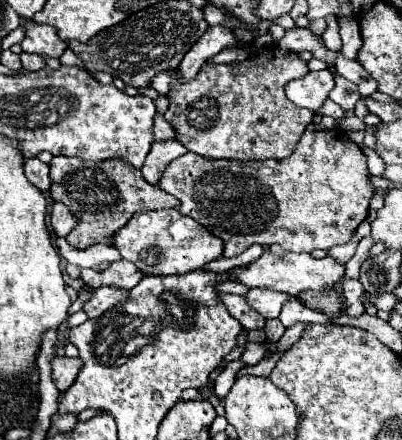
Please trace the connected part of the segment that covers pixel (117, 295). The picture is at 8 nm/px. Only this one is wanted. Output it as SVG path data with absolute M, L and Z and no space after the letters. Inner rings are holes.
M101 287L101 289L93 289L91 299L83 305L83 311L95 319L101 317L101 313L105 313L107 309L111 309L113 305L125 301L125 295L129 295L127 289L119 289L119 287Z

